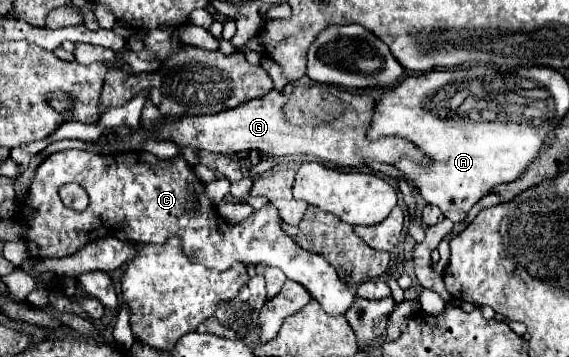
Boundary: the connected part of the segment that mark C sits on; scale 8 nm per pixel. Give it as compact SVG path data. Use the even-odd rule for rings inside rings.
M82 150L54 152L48 158L44 158L44 162L36 170L36 178L32 182L30 196L26 202L22 202L22 208L20 208L20 220L30 226L26 242L28 242L28 250L30 250L32 258L36 258L36 252L40 258L70 256L70 254L78 252L84 244L88 244L96 238L104 238L104 236L116 236L118 240L132 242L132 244L136 244L136 242L166 244L166 240L170 236L178 236L182 240L184 254L190 260L194 260L206 268L224 270L224 268L230 268L230 264L234 260L240 260L244 264L278 266L286 274L286 278L302 284L310 292L310 296L314 300L318 300L318 304L322 306L322 310L328 316L346 314L346 310L354 302L354 294L350 292L350 288L344 284L344 280L338 278L336 270L328 262L322 260L322 256L296 246L296 242L290 240L290 236L286 236L282 232L280 214L276 212L276 208L272 204L252 212L250 218L246 218L240 224L230 224L230 222L218 218L214 214L212 202L208 200L208 196L204 192L204 184L198 180L198 176L186 164L182 154L178 154L170 160L158 160L156 156L152 156L148 152L120 152L120 154L108 154L108 156L82 152ZM68 182L80 184L86 190L86 194L90 196L90 204L86 210L78 212L78 210L72 210L62 204L62 200L58 196L58 188Z

